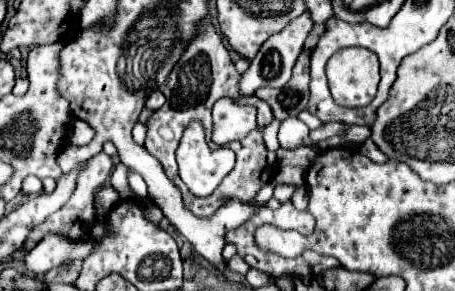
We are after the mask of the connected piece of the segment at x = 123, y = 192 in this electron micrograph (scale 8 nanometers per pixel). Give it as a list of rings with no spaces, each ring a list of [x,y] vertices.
[[[116,164],[116,168],[114,168],[114,172],[112,172],[112,178],[110,178],[110,182],[112,182],[112,186],[120,192],[120,196],[124,198],[124,200],[128,200],[128,198],[134,198],[134,194],[132,194],[132,190],[130,190],[130,186],[128,186],[128,180],[126,180],[126,174],[128,172],[128,168],[124,166],[124,164]]]

